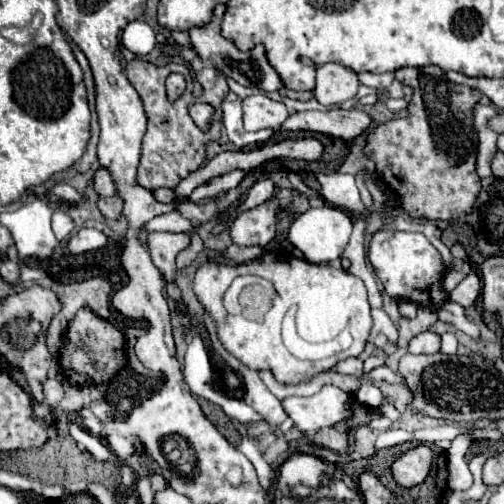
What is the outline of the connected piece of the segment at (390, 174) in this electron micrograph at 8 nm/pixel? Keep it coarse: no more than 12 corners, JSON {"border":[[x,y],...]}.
{"border":[[437,66],[397,70],[409,116],[369,156],[413,218],[475,210],[483,96]]}

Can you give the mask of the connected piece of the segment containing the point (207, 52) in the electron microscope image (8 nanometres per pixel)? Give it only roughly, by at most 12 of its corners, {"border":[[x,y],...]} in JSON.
{"border":[[225,4],[189,32],[193,50],[221,74],[261,92],[283,88],[257,44],[241,52],[221,34]]}

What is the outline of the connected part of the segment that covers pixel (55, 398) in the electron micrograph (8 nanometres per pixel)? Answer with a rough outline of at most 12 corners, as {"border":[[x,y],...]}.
{"border":[[46,380],[44,402],[51,408],[65,396],[63,380]]}

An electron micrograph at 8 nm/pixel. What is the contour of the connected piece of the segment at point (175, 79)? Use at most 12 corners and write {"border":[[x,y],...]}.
{"border":[[169,74],[167,96],[175,100],[185,90],[183,74]]}

